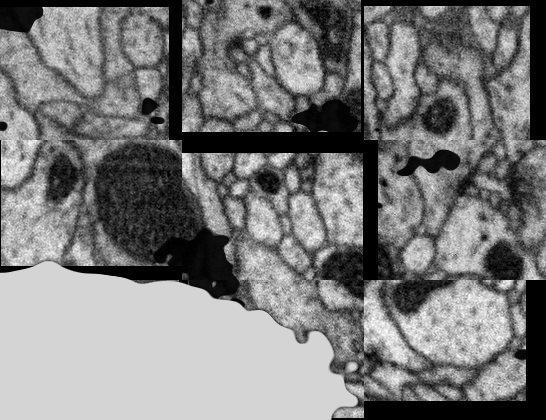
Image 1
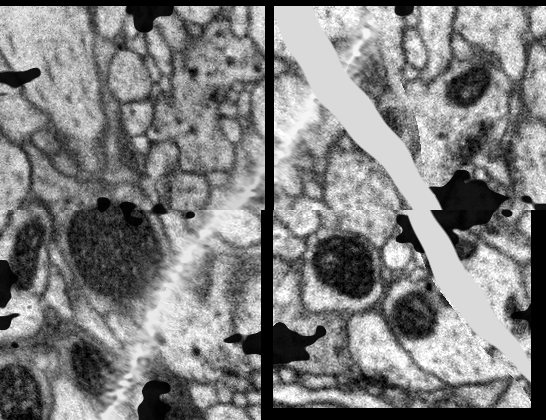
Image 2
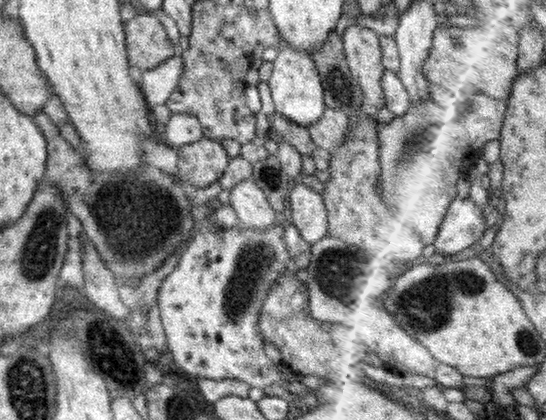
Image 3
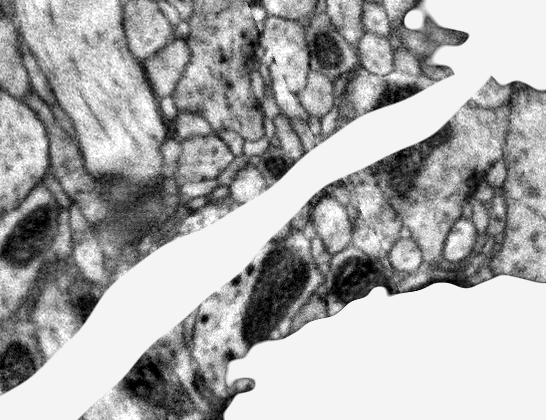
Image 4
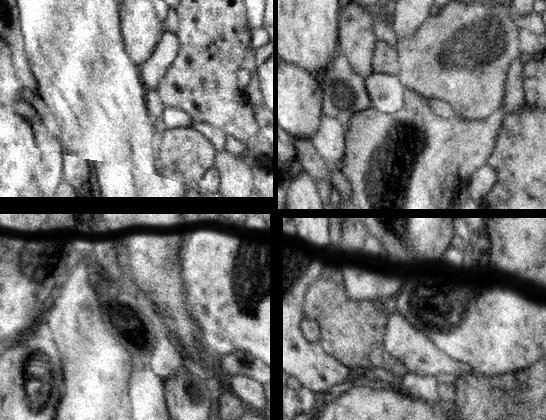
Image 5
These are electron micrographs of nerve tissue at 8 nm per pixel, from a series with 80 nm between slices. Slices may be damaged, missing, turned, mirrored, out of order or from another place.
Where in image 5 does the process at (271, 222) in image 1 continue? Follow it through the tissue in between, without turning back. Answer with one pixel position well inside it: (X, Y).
(236, 185)

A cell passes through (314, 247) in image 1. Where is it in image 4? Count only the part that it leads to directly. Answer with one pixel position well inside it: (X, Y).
(332, 223)

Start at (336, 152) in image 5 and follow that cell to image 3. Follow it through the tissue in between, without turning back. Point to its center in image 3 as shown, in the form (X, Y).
(329, 133)

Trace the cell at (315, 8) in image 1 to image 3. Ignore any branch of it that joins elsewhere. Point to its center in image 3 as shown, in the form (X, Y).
(342, 92)

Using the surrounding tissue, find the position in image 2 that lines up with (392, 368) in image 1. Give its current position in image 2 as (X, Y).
(401, 389)

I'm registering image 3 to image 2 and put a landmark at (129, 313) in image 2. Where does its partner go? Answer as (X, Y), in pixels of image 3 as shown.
(150, 287)

